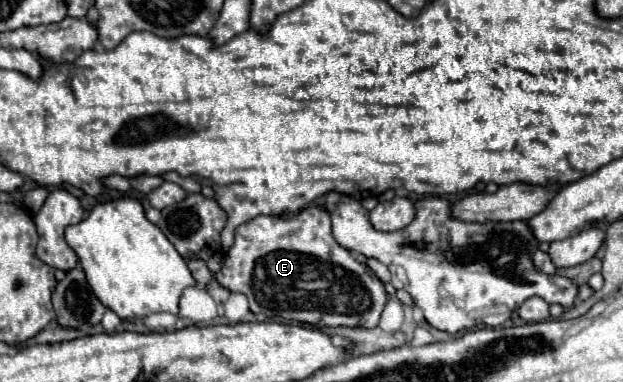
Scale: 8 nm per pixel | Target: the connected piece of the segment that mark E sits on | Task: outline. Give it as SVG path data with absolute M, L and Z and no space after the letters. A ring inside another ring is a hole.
M317 206L303 208L299 214L289 214L289 218L259 216L235 230L235 242L225 254L223 268L215 274L219 284L231 292L241 292L249 298L249 308L255 314L265 314L267 318L295 320L301 324L325 328L325 326L347 326L347 328L375 328L379 316L389 300L383 282L353 258L353 254L341 248L331 236L331 218L327 210Z

